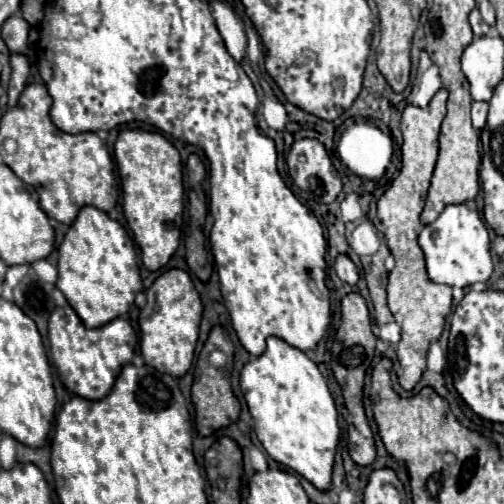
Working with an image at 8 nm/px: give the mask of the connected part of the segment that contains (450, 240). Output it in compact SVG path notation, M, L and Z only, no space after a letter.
M448 205L440 217L420 231L418 243L426 257L426 269L434 283L444 283L450 287L472 287L476 283L486 283L492 275L492 255L490 237L484 221L480 219L474 205Z

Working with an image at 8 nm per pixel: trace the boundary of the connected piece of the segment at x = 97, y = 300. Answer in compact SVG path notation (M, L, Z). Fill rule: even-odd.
M92 205L80 209L58 247L56 287L66 295L72 309L88 327L106 325L126 313L134 303L134 295L142 289L134 241L126 229Z

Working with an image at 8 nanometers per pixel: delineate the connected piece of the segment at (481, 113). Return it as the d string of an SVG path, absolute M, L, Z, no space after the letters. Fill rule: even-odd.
M474 101L472 103L472 127L484 129L486 127L486 115L488 115L488 103Z

